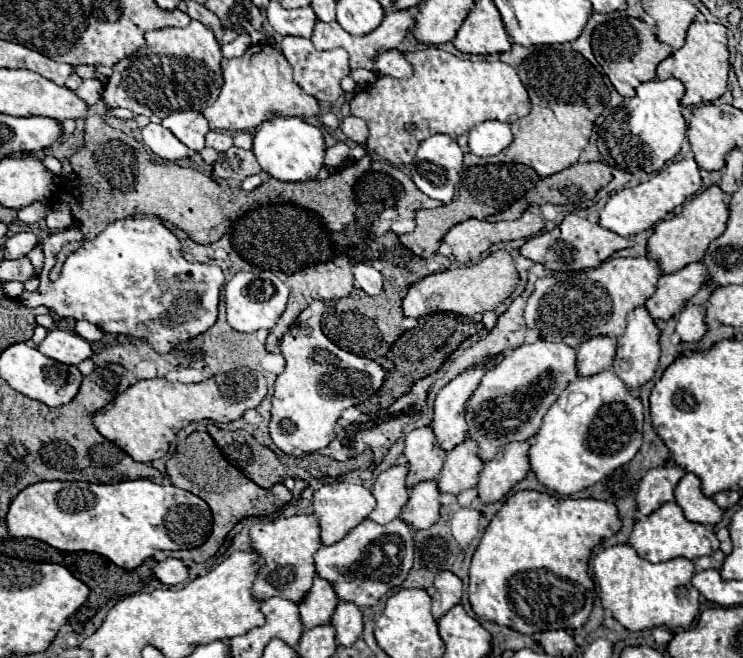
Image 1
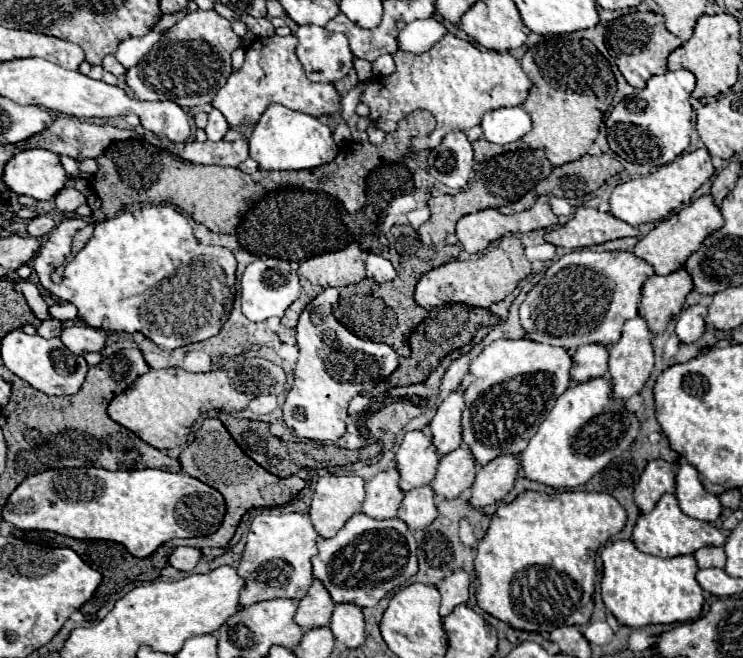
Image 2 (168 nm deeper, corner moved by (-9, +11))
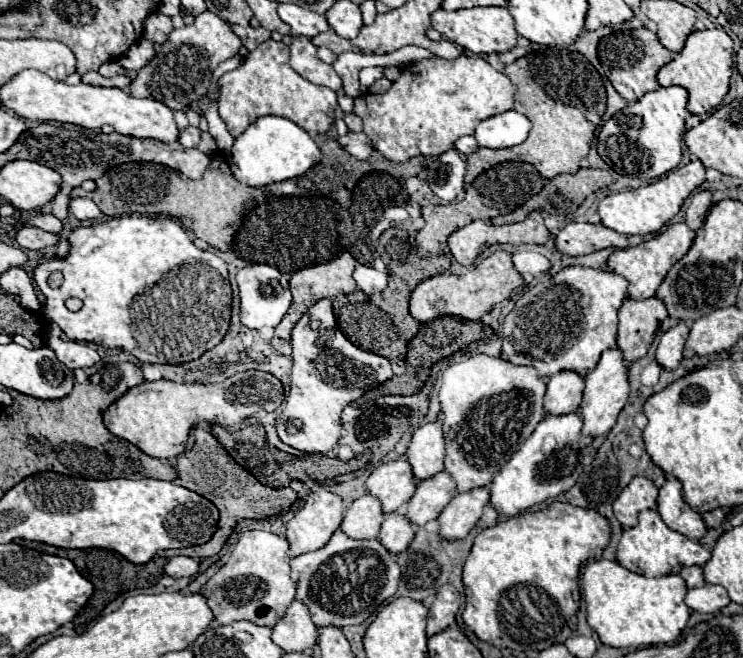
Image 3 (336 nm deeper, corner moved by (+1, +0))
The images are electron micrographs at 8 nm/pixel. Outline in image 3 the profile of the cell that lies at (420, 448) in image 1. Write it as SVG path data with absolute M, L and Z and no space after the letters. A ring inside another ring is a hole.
M406 457L376 467L364 483L366 493L374 495L382 503L382 513L400 511L416 491L416 479Z

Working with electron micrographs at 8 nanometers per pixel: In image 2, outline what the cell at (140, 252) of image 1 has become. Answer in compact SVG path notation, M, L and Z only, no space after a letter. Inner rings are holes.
M144 206L134 212L120 212L94 228L94 236L88 244L66 264L64 280L54 284L50 274L66 262L70 256L72 236L84 228L82 218L68 218L58 224L48 236L44 236L40 252L34 258L34 270L40 284L64 302L72 302L80 310L80 320L92 328L114 330L114 332L142 332L152 336L152 342L162 350L174 350L186 344L202 342L220 332L234 304L234 282L236 282L236 258L228 248L204 246L194 234L190 222L172 206Z

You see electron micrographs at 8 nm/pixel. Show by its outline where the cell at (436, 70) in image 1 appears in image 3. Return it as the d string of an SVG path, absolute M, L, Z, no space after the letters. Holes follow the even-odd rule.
M460 55L454 61L446 61L440 57L418 61L406 69L392 83L392 87L382 93L364 93L356 97L354 113L364 121L364 133L370 137L376 151L380 151L392 163L404 163L416 155L442 155L452 149L456 139L462 135L472 135L478 121L488 119L492 115L504 113L512 109L512 83L510 79L496 71L482 57L466 57Z

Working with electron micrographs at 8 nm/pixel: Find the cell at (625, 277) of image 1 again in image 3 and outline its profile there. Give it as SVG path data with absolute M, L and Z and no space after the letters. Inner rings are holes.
M564 267L560 273L534 285L504 317L502 357L514 365L528 365L548 379L560 371L590 373L606 349L616 347L618 309L626 299L628 281L612 271Z

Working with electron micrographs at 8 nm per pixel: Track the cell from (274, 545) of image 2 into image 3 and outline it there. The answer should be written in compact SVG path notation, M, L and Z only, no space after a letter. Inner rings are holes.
M246 531L236 543L232 557L216 575L208 579L200 595L206 597L208 607L214 613L210 627L230 625L234 621L252 621L256 625L274 627L294 601L296 583L290 579L288 541L270 531Z

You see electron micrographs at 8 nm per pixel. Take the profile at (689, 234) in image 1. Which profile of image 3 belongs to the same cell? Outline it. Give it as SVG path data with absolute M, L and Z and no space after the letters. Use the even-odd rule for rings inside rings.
M686 223L668 225L666 231L654 235L652 239L640 243L638 247L626 247L626 249L614 249L614 253L608 257L608 271L614 271L622 275L628 281L628 297L632 299L648 299L654 297L656 289L664 281L670 267L680 261L686 251L690 249L694 241L694 231Z

